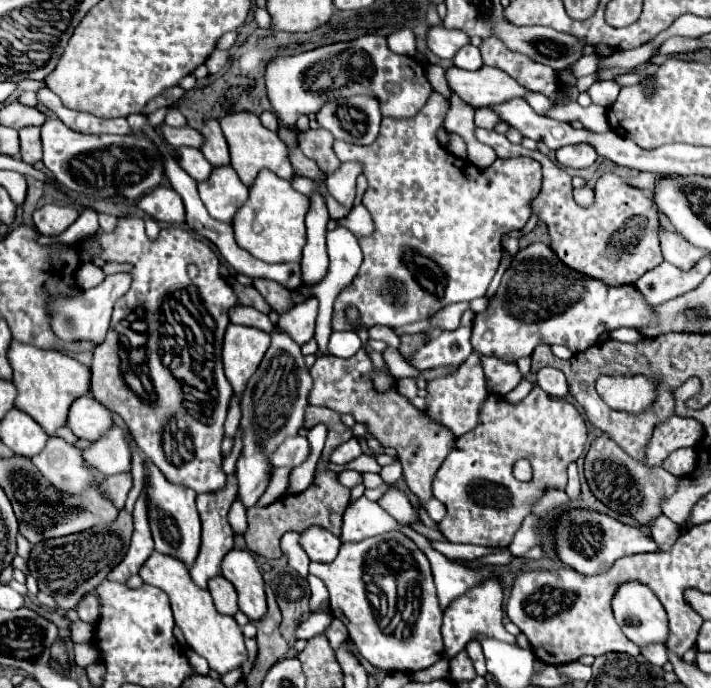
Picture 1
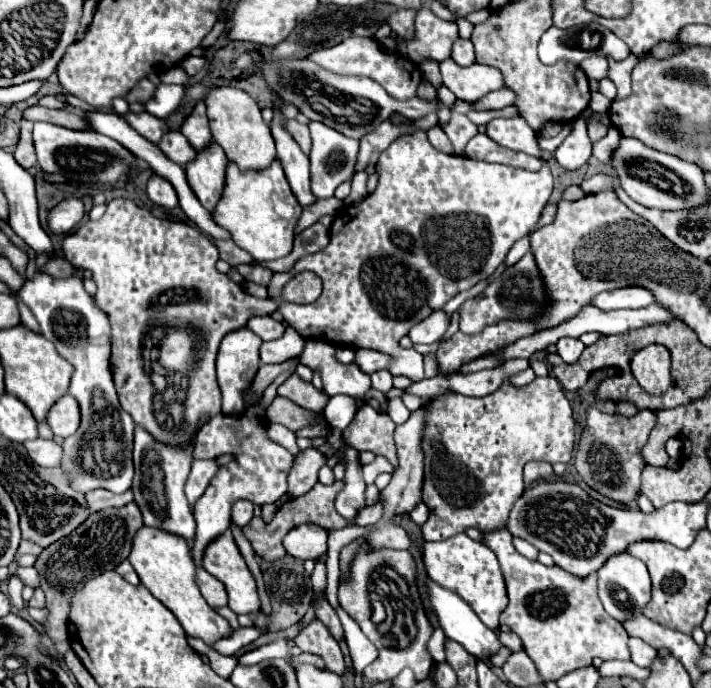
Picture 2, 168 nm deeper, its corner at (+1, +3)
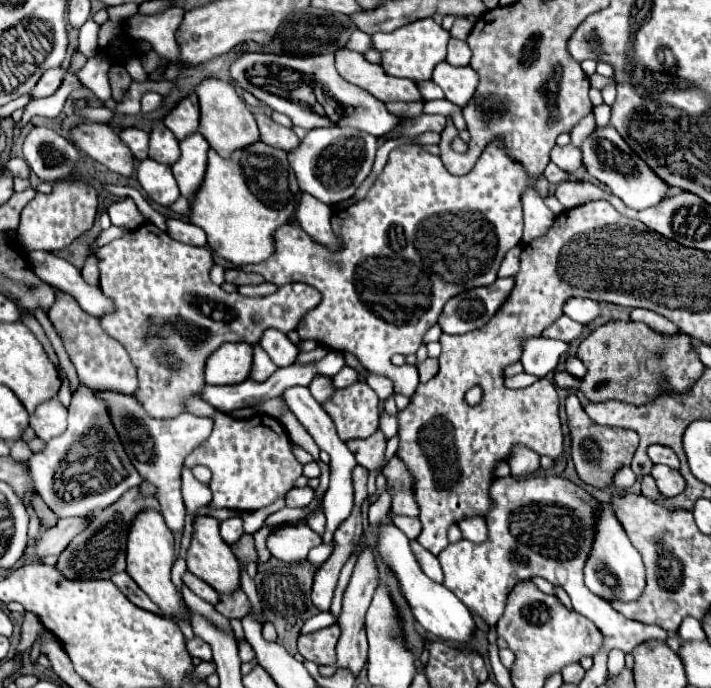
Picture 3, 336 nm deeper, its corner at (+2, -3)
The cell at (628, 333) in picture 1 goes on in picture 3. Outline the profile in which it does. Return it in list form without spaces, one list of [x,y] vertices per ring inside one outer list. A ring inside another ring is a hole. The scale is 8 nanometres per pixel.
[[[543,336],[523,338],[521,340],[521,350],[523,352],[521,352],[519,362],[523,364],[523,370],[527,374],[543,378],[557,368],[559,358],[569,347],[569,343],[543,338]]]

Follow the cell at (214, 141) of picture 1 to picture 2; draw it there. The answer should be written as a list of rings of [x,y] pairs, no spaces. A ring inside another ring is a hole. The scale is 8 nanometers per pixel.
[[[204,102],[196,104],[196,108],[192,110],[192,114],[184,120],[180,132],[188,138],[188,142],[196,150],[204,150],[208,144],[214,142],[212,132],[210,132],[210,122],[208,122],[208,116],[206,116]]]

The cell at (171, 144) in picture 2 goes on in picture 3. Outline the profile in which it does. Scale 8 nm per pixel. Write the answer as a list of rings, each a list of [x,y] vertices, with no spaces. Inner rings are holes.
[[[161,122],[153,124],[149,132],[149,158],[167,166],[171,166],[175,158],[179,158],[179,140]]]

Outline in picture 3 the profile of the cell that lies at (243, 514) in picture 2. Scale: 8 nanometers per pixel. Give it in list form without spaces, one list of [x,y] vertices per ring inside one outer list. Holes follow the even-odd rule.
[[[233,516],[233,518],[227,518],[221,522],[221,538],[229,546],[233,546],[241,536],[243,536],[243,522],[239,516]]]

